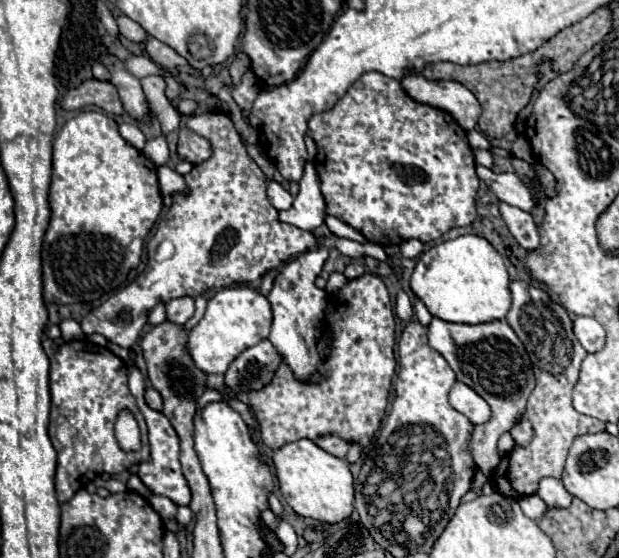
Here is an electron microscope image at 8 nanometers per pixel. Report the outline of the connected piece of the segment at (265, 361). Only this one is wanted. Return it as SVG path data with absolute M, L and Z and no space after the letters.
M258 343L248 347L240 357L232 361L224 375L224 387L236 397L250 391L260 391L272 383L280 365L282 355L272 343Z

